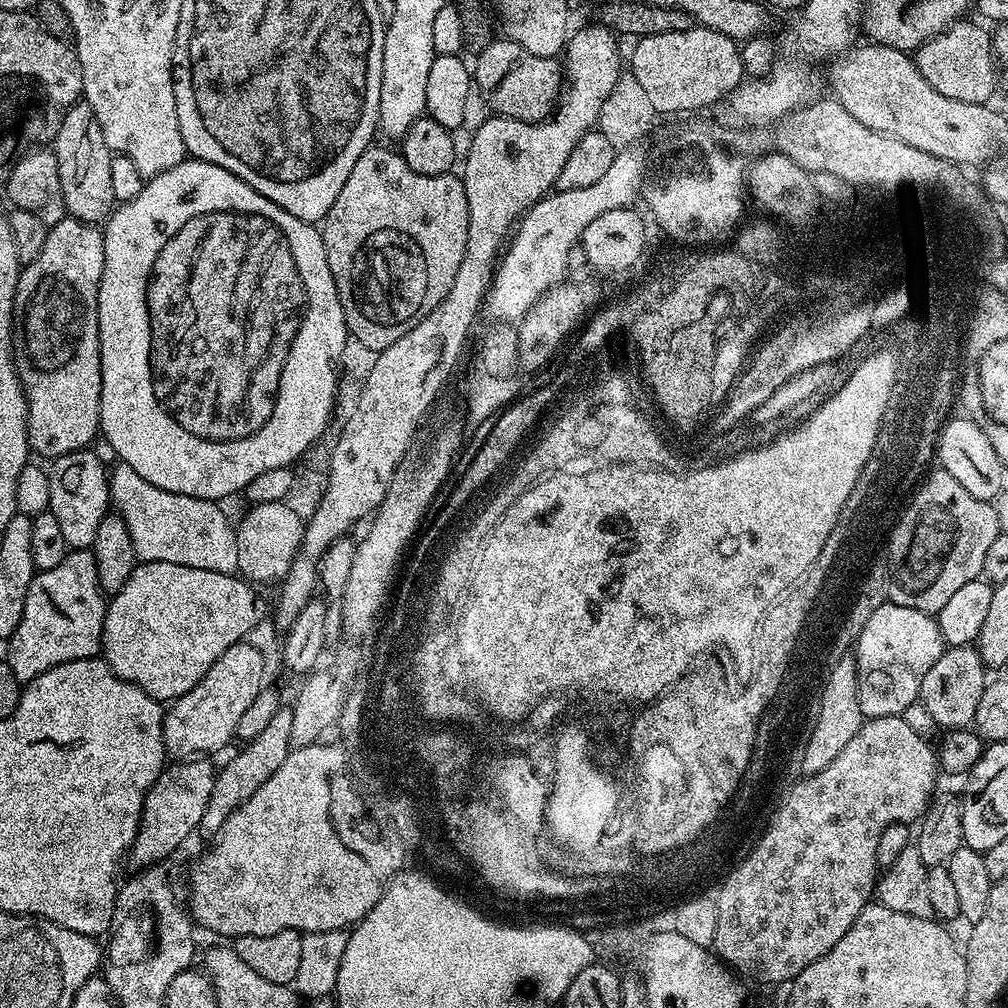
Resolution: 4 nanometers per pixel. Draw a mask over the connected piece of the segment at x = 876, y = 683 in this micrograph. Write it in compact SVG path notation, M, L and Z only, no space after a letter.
M889 601L878 607L866 620L854 647L857 671L857 700L863 717L892 717L907 713L907 709L919 701L922 680L931 666L938 662L946 645L941 630L933 615L914 610L912 607L898 606Z

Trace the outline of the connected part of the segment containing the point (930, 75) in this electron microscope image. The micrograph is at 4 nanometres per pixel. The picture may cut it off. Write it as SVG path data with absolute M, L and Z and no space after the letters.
M961 18L947 30L930 38L915 49L914 59L922 77L930 86L947 98L959 102L988 104L996 92L996 71L998 65L992 55L992 37L989 29L980 24L971 24L968 18Z

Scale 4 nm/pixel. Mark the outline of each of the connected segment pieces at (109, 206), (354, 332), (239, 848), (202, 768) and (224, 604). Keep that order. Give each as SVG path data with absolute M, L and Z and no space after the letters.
M77 102L66 110L62 126L58 126L54 151L58 158L58 178L62 178L65 213L87 224L99 225L107 221L118 204L110 178L110 162L114 154L106 146L102 126L98 126L98 118L88 103Z
M370 146L354 162L354 170L350 170L350 178L346 178L342 190L338 190L338 198L334 198L334 206L324 215L320 237L326 246L326 262L330 262L330 274L334 274L334 286L340 295L340 301L344 307L344 317L351 339L362 342L378 353L386 346L398 342L402 334L410 334L442 298L454 286L454 278L458 274L458 266L462 266L462 254L466 254L466 230L468 229L468 207L466 206L466 190L464 181L459 175L445 174L441 177L430 174L418 174L418 170L410 170L410 166L404 160L399 151L391 152L388 148L376 148Z
M317 742L310 745L293 747L288 753L286 762L250 794L250 798L215 833L212 844L212 852L208 852L196 864L196 869L192 872L192 893L186 896L186 904L190 909L190 915L201 929L209 928L212 932L217 932L220 936L265 936L266 934L278 934L282 930L294 930L301 934L305 932L321 932L322 930L338 930L339 928L348 930L363 920L364 915L375 906L382 898L382 894L397 873L400 867L400 860L407 847L416 840L416 828L412 823L412 815L409 812L412 804L405 800L391 800L387 794L373 794L374 796L363 796L356 789L356 784L352 781L350 765L347 762L347 754L343 752L341 745L336 742Z
M193 758L169 763L154 786L150 786L144 799L136 841L132 843L130 864L132 860L133 869L150 868L157 862L164 862L179 844L191 838L192 831L200 828L202 814L206 814L206 802L210 802L214 794L218 771L217 765L208 760L211 759Z
M178 562L137 563L126 578L126 586L107 601L102 630L102 658L128 684L136 684L146 694L161 702L174 702L186 694L214 666L224 659L230 646L241 643L260 620L257 589L236 574L218 574L214 570L198 570L194 566L178 566Z

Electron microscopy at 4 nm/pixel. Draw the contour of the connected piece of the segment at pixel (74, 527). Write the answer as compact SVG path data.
M92 450L71 452L55 457L52 468L47 469L50 478L50 502L48 511L58 518L58 526L66 538L69 549L91 549L102 518L110 512L110 493L108 490L109 473L104 472L104 464Z

